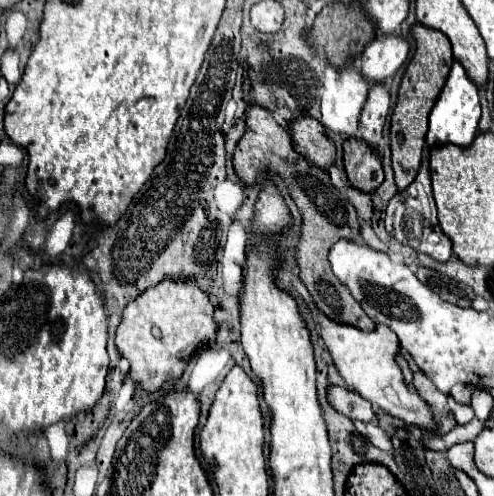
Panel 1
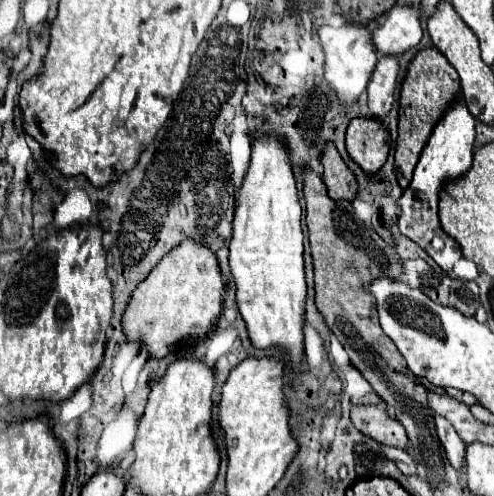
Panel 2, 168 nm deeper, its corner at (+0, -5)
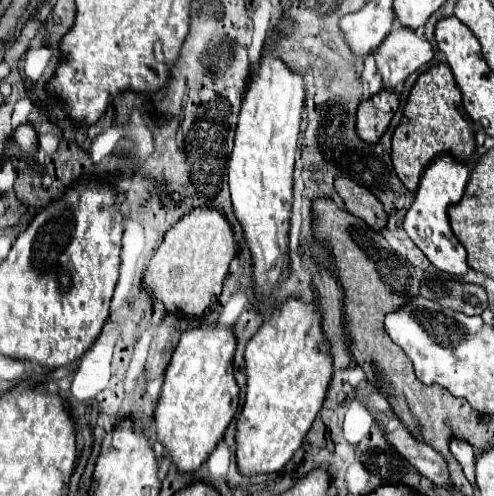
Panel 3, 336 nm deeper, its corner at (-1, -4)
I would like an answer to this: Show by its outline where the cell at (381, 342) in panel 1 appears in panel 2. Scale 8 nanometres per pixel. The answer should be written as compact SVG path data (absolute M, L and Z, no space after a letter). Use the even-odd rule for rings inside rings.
M435 415L435 425L437 425L437 435L439 435L439 441L441 441L443 447L445 447L445 453L447 453L449 463L451 463L457 471L461 471L461 467L463 467L463 463L465 463L465 459L463 459L465 447L467 447L465 441L457 435L457 431L451 427L451 423L447 423L447 419Z

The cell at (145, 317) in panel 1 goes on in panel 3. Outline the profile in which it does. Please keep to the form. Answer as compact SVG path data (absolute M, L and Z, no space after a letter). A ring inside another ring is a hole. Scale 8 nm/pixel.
M194 208L172 226L158 252L152 256L144 272L144 290L150 298L164 304L166 314L204 316L204 312L216 304L222 282L228 276L230 260L234 258L234 236L232 226L226 222L218 208Z

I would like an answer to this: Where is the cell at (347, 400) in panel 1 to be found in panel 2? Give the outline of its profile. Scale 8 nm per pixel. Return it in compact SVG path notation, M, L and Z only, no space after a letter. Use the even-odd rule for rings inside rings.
M353 405L351 421L355 427L359 427L359 431L363 431L365 435L369 435L371 439L375 439L381 445L389 445L389 447L397 447L397 449L409 447L405 427L397 419L389 417L387 411L377 405L367 405L367 407Z

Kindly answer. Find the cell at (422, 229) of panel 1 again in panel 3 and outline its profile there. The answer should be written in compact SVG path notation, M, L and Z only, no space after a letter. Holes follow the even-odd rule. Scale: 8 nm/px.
M452 154L436 156L420 176L420 184L416 188L414 204L406 212L404 230L412 238L412 242L428 256L428 260L442 272L448 274L464 274L468 270L466 250L454 236L448 222L448 206L458 202L466 188L466 176L470 176L470 168L466 162L456 160Z

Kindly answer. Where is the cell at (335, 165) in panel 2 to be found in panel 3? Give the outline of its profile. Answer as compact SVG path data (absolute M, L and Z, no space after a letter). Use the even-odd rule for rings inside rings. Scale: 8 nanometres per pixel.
M336 176L334 192L342 198L342 202L350 214L360 216L372 228L380 228L386 224L386 212L382 210L380 200L372 192L368 192L364 186L352 182L346 176Z

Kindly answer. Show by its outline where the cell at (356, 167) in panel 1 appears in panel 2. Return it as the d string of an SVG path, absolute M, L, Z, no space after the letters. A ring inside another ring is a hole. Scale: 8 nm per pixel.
M371 117L351 119L347 129L347 151L363 171L379 171L389 155L387 127Z

